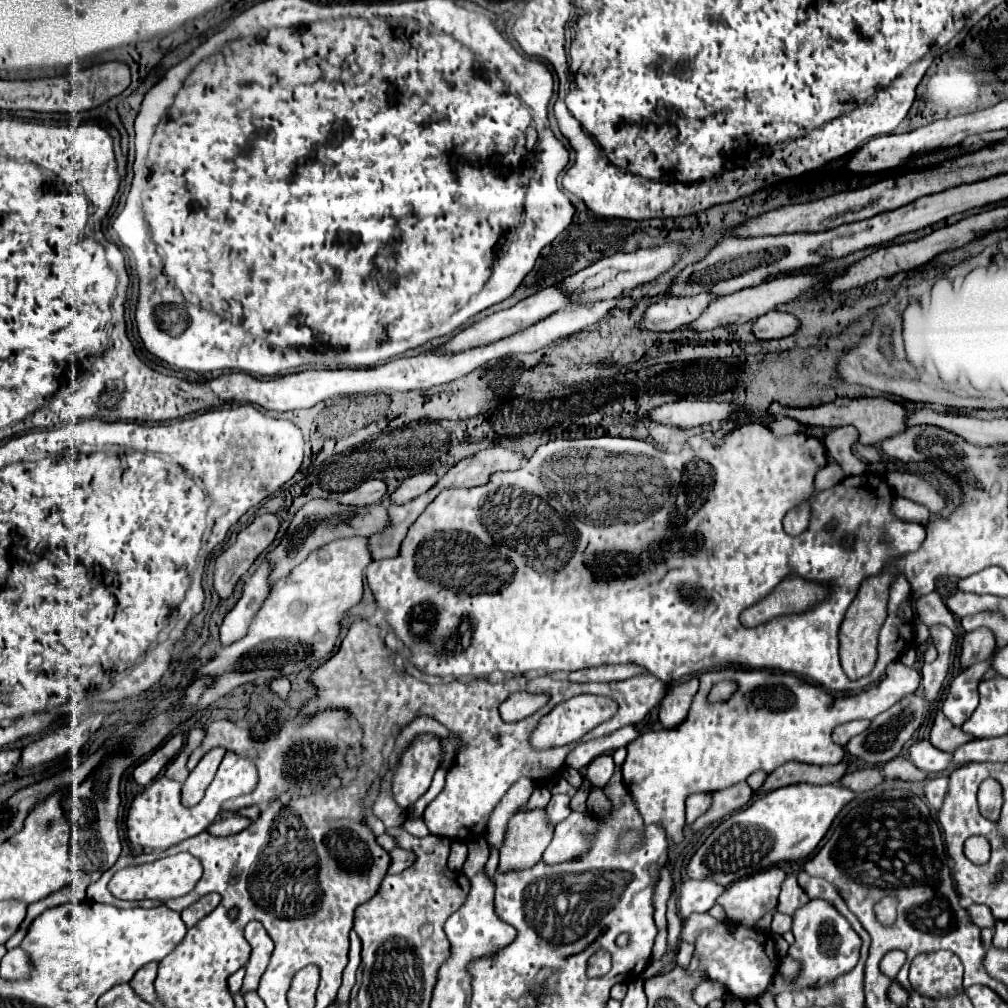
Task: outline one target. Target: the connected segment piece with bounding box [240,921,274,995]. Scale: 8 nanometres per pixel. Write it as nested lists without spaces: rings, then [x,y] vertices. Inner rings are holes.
[[[250,921],[246,925],[246,941],[252,947],[252,955],[250,955],[250,961],[246,965],[246,977],[244,977],[244,985],[242,985],[242,991],[240,991],[242,995],[246,991],[258,989],[258,981],[260,981],[262,973],[266,971],[272,949],[274,949],[272,939],[268,937],[262,923],[258,923],[258,921]]]

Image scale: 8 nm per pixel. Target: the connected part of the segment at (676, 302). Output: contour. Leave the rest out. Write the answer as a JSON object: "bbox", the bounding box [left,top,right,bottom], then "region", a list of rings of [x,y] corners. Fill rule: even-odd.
{"bbox":[640,293,716,331],"region":[[[702,293],[698,297],[666,297],[652,303],[642,321],[640,329],[646,331],[676,331],[692,323],[716,297]]]}

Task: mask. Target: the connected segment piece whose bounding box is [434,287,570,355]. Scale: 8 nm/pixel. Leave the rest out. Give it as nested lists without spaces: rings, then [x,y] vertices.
[[[546,287],[546,289],[538,291],[538,293],[522,299],[520,303],[516,303],[516,305],[510,307],[510,309],[498,311],[498,313],[494,313],[494,315],[488,315],[488,317],[484,317],[484,319],[468,325],[468,327],[462,329],[458,335],[454,335],[450,341],[438,345],[438,347],[434,349],[434,353],[440,353],[440,355],[462,353],[462,351],[468,351],[468,349],[476,349],[476,347],[480,347],[480,345],[488,345],[488,343],[492,343],[492,341],[500,341],[500,339],[504,339],[504,337],[510,337],[512,333],[518,333],[520,329],[526,329],[528,325],[534,325],[536,321],[548,317],[550,313],[568,307],[568,305],[570,305],[570,295],[562,293],[562,291],[556,289],[556,287]]]

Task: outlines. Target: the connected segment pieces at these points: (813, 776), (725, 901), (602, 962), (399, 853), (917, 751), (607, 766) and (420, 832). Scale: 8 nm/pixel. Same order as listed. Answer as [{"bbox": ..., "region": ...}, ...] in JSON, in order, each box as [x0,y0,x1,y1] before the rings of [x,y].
[{"bbox":[754,761,848,795],"region":[[[840,761],[836,765],[826,765],[826,767],[818,767],[818,765],[804,765],[804,763],[788,763],[780,769],[774,769],[772,773],[768,773],[764,785],[760,787],[760,791],[756,791],[754,795],[760,793],[768,793],[786,785],[794,785],[794,783],[812,783],[812,785],[828,785],[828,783],[838,783],[844,773],[848,771],[848,763]]]},{"bbox":[718,867,788,927],"region":[[[780,867],[760,871],[728,885],[718,897],[718,903],[724,907],[726,917],[730,917],[734,923],[756,927],[764,913],[776,909],[780,885],[786,877],[788,873]]]},{"bbox":[588,949,611,977],"region":[[[600,949],[588,959],[588,977],[606,975],[611,969],[611,956],[608,951]]]},{"bbox":[388,849,414,875],"region":[[[392,849],[388,855],[392,855],[392,867],[388,867],[388,873],[390,873],[390,875],[404,871],[404,869],[410,867],[412,861],[414,861],[412,853],[408,853],[408,851],[404,851],[404,849]]]},{"bbox":[910,741,952,773],"region":[[[918,741],[910,747],[910,761],[922,771],[938,773],[938,771],[944,771],[950,767],[952,755],[932,747],[930,741]]]},{"bbox":[584,755,614,789],"region":[[[600,755],[600,757],[596,757],[596,759],[588,765],[584,779],[590,781],[592,787],[600,787],[600,789],[602,789],[602,787],[610,781],[612,771],[614,771],[612,755]]]},{"bbox":[402,817,428,837],"region":[[[406,817],[404,823],[402,823],[402,827],[404,827],[408,833],[416,835],[416,837],[424,837],[424,835],[428,835],[428,827],[426,827],[426,823],[422,821],[422,817],[418,817],[418,819],[410,819],[410,817]]]}]

